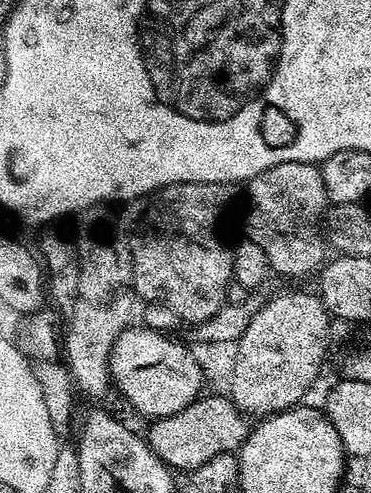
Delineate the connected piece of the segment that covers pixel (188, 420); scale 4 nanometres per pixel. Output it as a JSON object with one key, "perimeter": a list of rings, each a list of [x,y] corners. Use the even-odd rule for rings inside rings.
{"perimeter":[[[199,395],[183,412],[155,419],[150,428],[148,443],[151,450],[165,462],[167,468],[178,474],[185,474],[204,466],[204,462],[212,462],[225,452],[234,454],[242,447],[249,436],[251,425],[247,417],[230,399],[229,395]]]}

